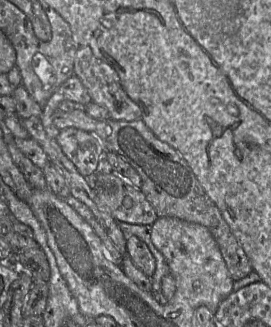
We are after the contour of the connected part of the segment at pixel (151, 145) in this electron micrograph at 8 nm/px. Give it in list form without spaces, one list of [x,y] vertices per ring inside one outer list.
[[[76,109],[70,113],[57,110],[54,113],[54,124],[60,131],[76,128],[97,136],[108,152],[119,155],[129,163],[140,175],[141,191],[158,217],[177,218],[208,228],[219,246],[232,280],[240,280],[253,271],[244,249],[218,207],[205,193],[190,166],[174,148],[157,138],[143,120],[101,121],[90,117],[84,109]]]

